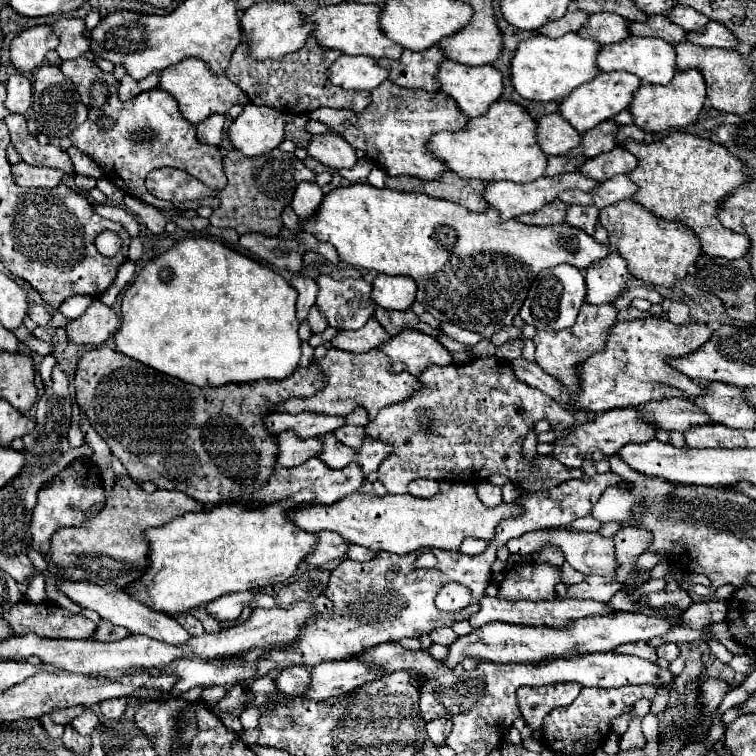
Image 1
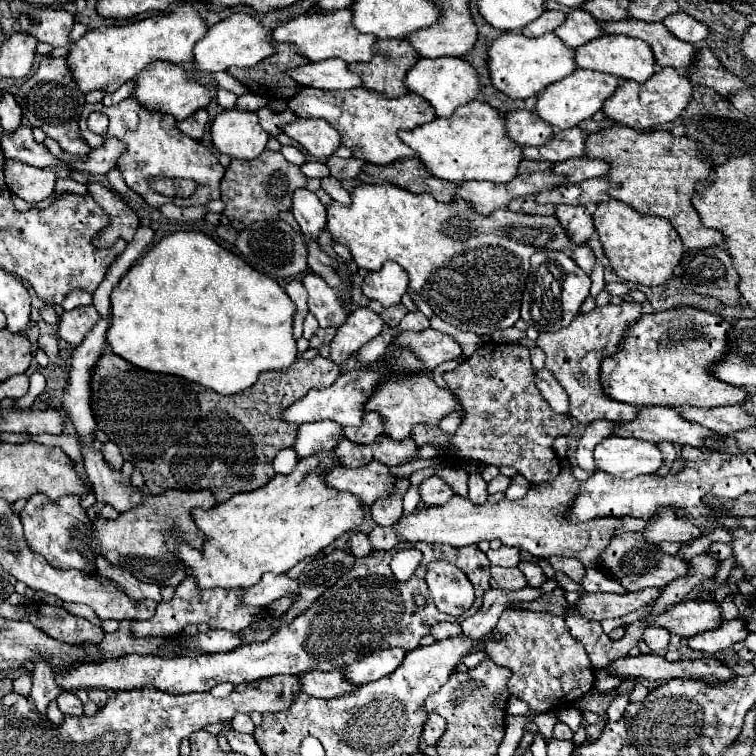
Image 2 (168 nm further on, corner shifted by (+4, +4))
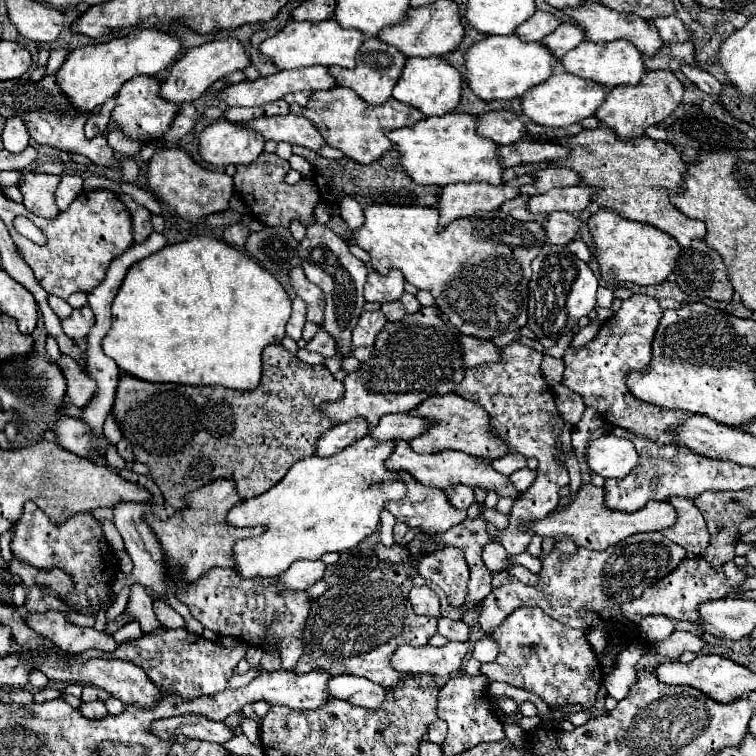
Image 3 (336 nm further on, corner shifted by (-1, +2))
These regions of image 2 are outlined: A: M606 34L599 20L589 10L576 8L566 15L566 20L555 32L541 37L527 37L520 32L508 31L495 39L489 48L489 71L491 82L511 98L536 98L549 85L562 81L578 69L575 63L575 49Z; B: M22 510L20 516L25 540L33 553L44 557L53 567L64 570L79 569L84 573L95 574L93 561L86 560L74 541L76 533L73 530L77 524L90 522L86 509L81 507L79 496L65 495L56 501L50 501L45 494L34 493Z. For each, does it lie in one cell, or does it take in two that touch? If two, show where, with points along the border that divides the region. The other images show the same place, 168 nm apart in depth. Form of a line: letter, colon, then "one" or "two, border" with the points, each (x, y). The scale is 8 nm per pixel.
A: two, border (553, 32), (569, 47), (574, 49)
B: one

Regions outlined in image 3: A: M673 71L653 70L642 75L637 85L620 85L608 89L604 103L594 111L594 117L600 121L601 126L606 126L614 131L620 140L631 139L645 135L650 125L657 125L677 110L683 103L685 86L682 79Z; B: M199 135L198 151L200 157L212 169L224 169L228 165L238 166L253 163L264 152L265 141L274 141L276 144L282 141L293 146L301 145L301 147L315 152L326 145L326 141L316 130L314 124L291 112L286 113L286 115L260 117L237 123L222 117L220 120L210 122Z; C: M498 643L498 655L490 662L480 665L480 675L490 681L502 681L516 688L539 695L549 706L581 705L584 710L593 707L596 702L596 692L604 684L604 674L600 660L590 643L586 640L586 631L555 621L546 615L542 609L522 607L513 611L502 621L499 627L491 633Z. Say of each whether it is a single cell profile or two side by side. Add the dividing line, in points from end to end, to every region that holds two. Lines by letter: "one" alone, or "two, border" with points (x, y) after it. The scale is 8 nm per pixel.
A: one
B: two, border (235, 123), (255, 130), (265, 140)
C: one

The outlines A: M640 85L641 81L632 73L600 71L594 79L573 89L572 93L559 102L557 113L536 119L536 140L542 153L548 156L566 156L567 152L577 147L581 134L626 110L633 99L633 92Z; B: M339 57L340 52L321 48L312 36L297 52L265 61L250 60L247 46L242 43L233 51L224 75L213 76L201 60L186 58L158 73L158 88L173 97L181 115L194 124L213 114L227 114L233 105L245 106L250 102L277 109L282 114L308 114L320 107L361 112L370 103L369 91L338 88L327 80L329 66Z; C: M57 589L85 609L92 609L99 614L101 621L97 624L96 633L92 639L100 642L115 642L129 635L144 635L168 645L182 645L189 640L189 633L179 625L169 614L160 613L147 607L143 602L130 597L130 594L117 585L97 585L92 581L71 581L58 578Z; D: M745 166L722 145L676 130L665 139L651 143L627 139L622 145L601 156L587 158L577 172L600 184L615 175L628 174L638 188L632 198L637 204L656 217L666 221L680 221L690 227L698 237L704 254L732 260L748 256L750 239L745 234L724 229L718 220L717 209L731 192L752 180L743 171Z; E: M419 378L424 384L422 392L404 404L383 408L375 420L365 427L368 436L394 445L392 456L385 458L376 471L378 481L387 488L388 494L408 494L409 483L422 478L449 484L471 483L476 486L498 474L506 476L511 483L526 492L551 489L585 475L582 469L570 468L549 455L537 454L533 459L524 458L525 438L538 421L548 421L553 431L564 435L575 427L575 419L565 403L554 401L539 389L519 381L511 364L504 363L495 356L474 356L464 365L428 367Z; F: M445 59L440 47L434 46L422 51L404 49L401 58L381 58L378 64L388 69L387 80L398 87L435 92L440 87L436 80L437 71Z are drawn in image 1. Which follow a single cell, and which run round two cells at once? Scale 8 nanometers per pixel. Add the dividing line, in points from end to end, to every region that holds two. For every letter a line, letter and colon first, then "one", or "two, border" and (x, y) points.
A: two, border (558, 111), (568, 122), (580, 134)
B: two, border (224, 73), (241, 89), (250, 101)
C: two, border (101, 618), (105, 618), (113, 624), (124, 626), (131, 633)
D: two, border (621, 146), (626, 148), (636, 160), (636, 165), (627, 173)
E: one
F: one

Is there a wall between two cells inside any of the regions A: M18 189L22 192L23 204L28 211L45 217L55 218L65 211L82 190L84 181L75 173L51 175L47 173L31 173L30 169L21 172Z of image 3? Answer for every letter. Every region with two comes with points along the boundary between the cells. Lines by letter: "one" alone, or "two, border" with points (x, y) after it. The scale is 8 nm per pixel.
A: two, border (61, 176), (54, 191), (55, 203), (61, 210)

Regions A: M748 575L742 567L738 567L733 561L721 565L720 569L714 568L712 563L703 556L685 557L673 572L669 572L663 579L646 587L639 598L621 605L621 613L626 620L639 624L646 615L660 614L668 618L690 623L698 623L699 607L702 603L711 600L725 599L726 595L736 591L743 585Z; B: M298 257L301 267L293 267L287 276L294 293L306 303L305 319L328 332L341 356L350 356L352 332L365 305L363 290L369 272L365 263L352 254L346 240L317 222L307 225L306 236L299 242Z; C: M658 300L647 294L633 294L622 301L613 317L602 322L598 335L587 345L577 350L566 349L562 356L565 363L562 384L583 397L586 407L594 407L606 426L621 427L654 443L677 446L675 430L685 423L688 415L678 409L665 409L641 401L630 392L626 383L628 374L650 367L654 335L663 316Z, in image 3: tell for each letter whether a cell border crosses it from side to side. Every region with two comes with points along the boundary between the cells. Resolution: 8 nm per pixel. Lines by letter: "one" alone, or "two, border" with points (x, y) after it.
A: one
B: two, border (301, 267), (303, 274), (323, 293), (324, 308), (321, 325)
C: one

